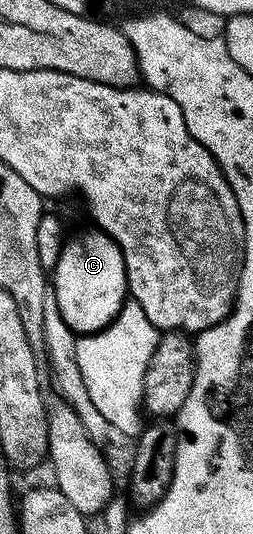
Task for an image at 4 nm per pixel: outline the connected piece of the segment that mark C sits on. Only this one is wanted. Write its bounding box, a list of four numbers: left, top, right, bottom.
[51,233,129,336]

